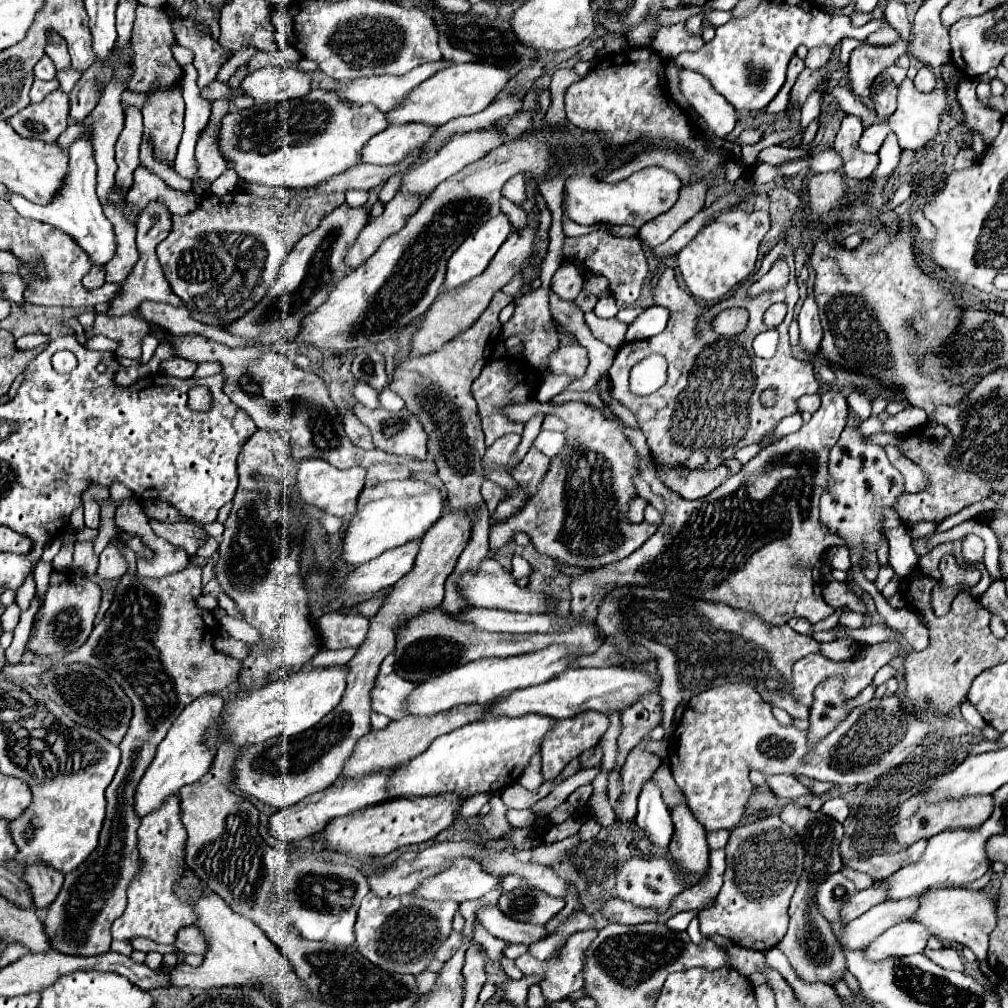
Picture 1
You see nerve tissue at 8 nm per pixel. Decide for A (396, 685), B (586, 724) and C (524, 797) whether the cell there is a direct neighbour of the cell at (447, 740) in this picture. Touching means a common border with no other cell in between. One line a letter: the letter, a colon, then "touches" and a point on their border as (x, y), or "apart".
A: apart
B: touches (545, 735)
C: touches (508, 786)

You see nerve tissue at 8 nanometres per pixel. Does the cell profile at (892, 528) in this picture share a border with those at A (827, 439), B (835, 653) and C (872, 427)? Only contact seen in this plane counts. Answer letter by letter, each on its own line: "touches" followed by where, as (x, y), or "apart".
A: apart
B: apart
C: apart

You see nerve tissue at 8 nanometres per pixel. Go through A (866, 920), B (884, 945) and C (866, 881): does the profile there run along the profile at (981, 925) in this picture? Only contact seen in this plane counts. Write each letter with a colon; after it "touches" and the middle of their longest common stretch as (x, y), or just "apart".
A: touches (917, 908)
B: touches (922, 925)
C: apart

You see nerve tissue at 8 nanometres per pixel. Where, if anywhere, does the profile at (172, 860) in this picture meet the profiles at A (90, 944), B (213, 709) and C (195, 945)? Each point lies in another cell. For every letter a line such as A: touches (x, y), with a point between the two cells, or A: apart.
A: touches (129, 881)
B: touches (159, 808)
C: touches (180, 930)

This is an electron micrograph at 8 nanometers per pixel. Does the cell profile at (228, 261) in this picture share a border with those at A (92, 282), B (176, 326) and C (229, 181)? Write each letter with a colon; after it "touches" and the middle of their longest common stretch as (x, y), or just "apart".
A: apart
B: touches (202, 322)
C: touches (222, 194)

